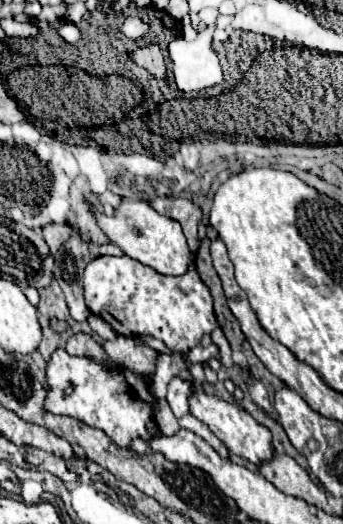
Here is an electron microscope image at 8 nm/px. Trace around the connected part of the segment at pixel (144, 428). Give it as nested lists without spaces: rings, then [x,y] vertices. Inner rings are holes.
[[[57,348],[45,370],[47,396],[43,408],[51,414],[71,416],[87,426],[101,428],[117,446],[131,448],[131,440],[143,438],[153,440],[161,436],[155,422],[157,400],[149,390],[149,378],[137,374],[129,368],[107,368],[87,356],[71,356],[67,350]],[[71,386],[73,392],[65,398],[65,388]]]

